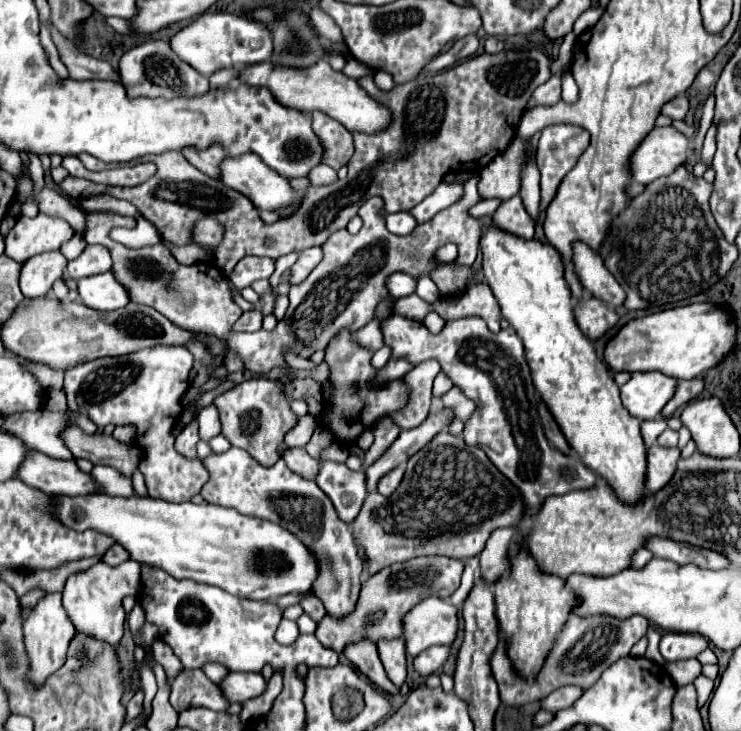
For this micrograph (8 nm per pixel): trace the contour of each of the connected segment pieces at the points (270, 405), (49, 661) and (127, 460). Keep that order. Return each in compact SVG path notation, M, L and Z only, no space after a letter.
M265 378L245 380L219 394L213 404L221 414L221 432L233 446L247 450L263 466L271 466L279 460L277 448L283 444L285 432L297 422L297 416L291 412L289 400L279 384Z
M61 592L45 594L35 604L35 608L25 618L23 632L25 632L25 648L27 648L29 662L31 662L31 676L29 676L29 680L35 682L35 684L41 684L49 674L55 672L55 668L63 666L67 646L69 646L69 642L71 642L71 638L75 634L73 624L67 620L67 614L63 612Z
M69 426L61 432L65 446L75 458L87 458L93 464L105 464L117 468L121 474L131 476L137 468L143 452L133 444L121 444L113 436L85 434L79 426Z

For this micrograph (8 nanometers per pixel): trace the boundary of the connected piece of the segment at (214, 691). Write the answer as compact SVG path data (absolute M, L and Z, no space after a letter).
M183 670L171 686L171 704L177 712L189 706L205 706L209 710L229 710L225 692L211 682L203 670Z

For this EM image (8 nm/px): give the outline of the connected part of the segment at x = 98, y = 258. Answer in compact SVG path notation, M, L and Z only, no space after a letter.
M87 246L83 254L67 264L67 276L81 280L87 276L103 274L111 270L111 252L103 246Z

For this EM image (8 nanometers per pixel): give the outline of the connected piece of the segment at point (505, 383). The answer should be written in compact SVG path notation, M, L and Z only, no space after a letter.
M393 314L383 322L383 334L385 344L393 350L391 358L407 356L413 364L437 358L441 370L453 384L475 402L477 408L465 422L463 440L465 444L491 452L487 454L489 460L521 492L525 516L535 516L547 496L559 496L595 484L595 474L587 470L579 458L575 464L575 456L565 456L549 448L537 412L539 402L525 360L525 348L511 326L493 334L481 318L459 318L445 322L445 328L439 334L431 334L421 322Z

